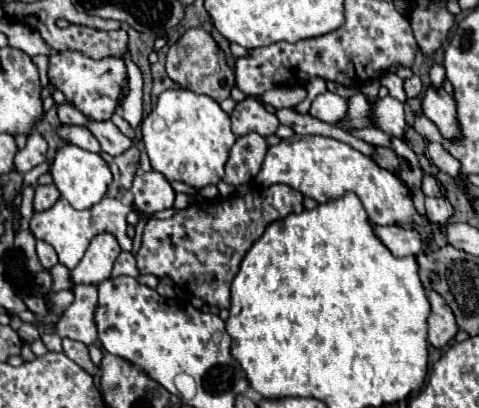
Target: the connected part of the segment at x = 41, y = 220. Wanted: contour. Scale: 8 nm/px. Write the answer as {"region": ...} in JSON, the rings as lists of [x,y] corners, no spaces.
{"region":[[[107,195],[91,209],[83,209],[83,211],[73,209],[69,201],[59,199],[51,209],[47,209],[43,213],[33,213],[31,231],[33,231],[35,239],[49,243],[57,251],[59,263],[73,269],[81,261],[83,253],[87,251],[91,239],[99,233],[111,233],[113,237],[117,237],[117,241],[124,251],[130,252],[133,249],[133,240],[127,235],[127,213],[129,213],[127,205],[123,205],[119,199],[113,199]]]}

